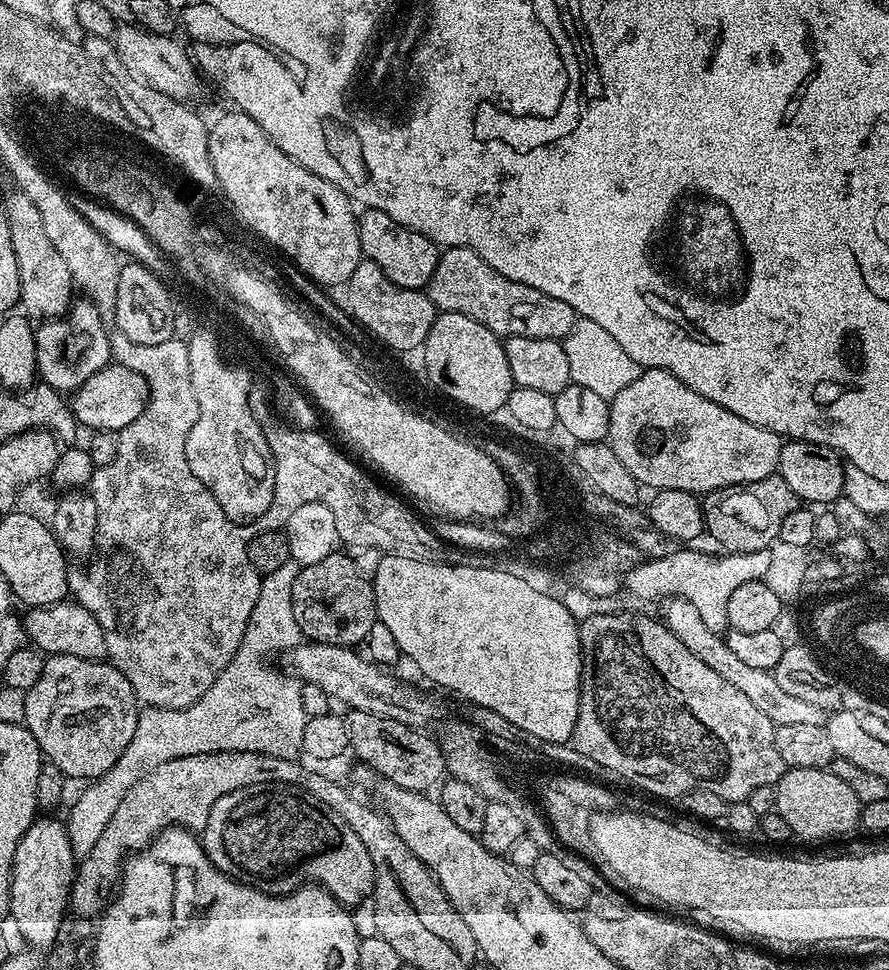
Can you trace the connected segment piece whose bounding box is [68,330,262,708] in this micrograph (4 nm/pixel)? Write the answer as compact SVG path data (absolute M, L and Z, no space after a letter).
M117 330L111 333L110 339L112 342L112 360L142 374L142 378L146 378L148 405L146 410L142 410L142 414L138 414L138 418L134 422L130 422L130 426L126 426L119 432L118 455L114 457L114 462L96 468L92 473L90 495L98 506L96 546L94 559L91 561L93 564L92 568L86 569L85 572L76 567L69 571L68 590L74 597L75 603L81 604L86 610L90 610L90 614L94 614L94 618L98 618L98 626L102 626L102 634L106 634L107 659L122 673L126 682L130 682L137 701L149 708L185 708L198 702L198 698L202 698L202 694L206 694L206 690L210 690L210 686L216 681L220 671L235 658L236 651L240 649L240 643L248 629L250 610L254 610L254 602L258 602L258 590L262 579L261 573L256 572L254 566L250 566L248 561L248 543L254 532L253 529L248 529L251 527L227 518L200 520L200 508L204 512L215 513L217 506L216 500L210 495L205 495L204 501L200 504L202 489L198 478L194 478L194 474L186 462L186 438L190 434L190 426L194 422L198 410L198 402L194 398L193 387L190 386L190 358L187 343L183 339L171 338L160 344L142 346L141 343L130 341L125 334Z

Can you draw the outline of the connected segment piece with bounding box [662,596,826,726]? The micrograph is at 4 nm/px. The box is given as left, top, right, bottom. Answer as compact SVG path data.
M674 596L665 599L663 604L662 623L670 630L670 634L674 634L674 638L678 638L678 642L682 642L682 646L686 646L686 650L690 650L690 654L694 654L694 658L706 662L706 666L710 666L710 670L714 670L714 674L718 674L726 682L730 682L730 686L736 687L753 706L758 706L758 710L762 710L762 714L766 714L766 718L770 718L772 724L781 724L782 726L825 725L826 714L822 710L818 710L818 706L813 706L813 704L784 693L779 688L776 679L772 677L771 672L758 670L754 666L740 661L730 651L727 639L723 635L707 629L706 622L702 622L702 618L698 615L698 610L694 610L694 606L686 598Z

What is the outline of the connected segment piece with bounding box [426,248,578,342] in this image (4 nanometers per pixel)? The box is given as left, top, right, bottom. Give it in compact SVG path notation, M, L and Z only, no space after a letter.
M444 248L440 254L440 261L434 270L434 274L430 278L426 289L428 296L432 300L432 304L440 312L453 312L454 314L466 314L466 318L474 318L474 322L482 322L482 326L486 326L486 330L490 330L501 338L509 336L517 336L518 338L550 338L563 342L570 334L570 330L574 330L578 319L576 311L570 306L566 306L566 302L562 302L559 298L550 298L550 294L542 294L542 290L534 290L534 286L522 286L522 282L514 282L510 278L506 278L502 274L498 274L498 270L494 270L494 266L490 266L478 255L474 250L469 248Z

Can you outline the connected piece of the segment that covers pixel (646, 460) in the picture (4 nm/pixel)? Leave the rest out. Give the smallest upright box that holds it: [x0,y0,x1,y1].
[607,368,782,494]

